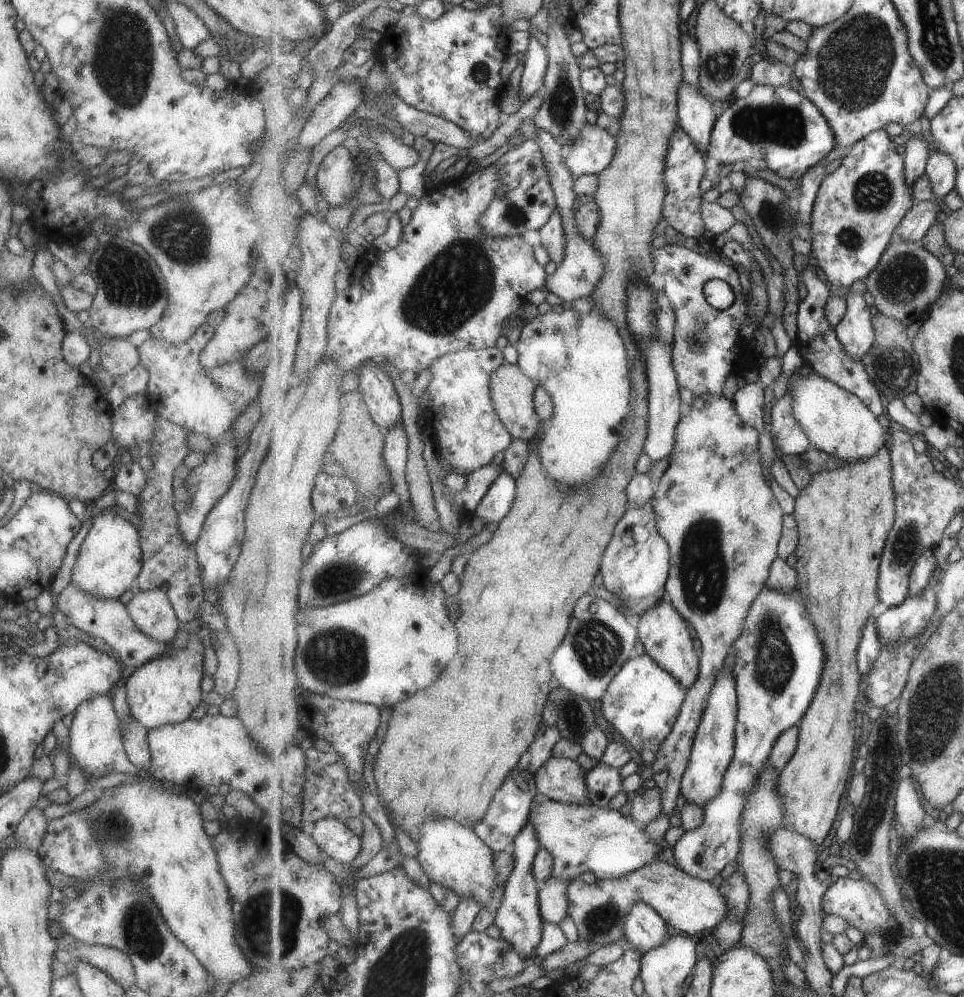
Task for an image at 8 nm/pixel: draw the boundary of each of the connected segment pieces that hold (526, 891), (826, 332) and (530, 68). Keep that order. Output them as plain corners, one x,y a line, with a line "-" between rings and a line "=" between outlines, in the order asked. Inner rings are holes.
529,821
511,848
516,858
515,868
503,886
504,892
500,897
500,905
493,913
492,924
503,934
505,940
515,947
515,950
525,959
530,961
536,956
536,950
541,944
543,936
543,923
541,912
539,912
539,884
533,872
533,863
541,843
535,827
=
813,267
807,268
799,273
799,279
807,288
807,296
800,301
797,312
797,340
795,346
803,358
803,362
811,365
819,375
832,380
835,384
842,386
845,390
859,395
864,403
878,416
885,412
885,406
881,402
881,394
874,382
871,382
869,373
863,361
851,358
844,349
843,343
836,333
836,326
830,324
825,314
825,305
831,298
829,287
817,276
=
535,38
530,39
527,47
525,67
523,68
521,83
519,84
519,100
521,104
529,100
531,96
534,96
537,90
544,85
549,58
547,48
539,46

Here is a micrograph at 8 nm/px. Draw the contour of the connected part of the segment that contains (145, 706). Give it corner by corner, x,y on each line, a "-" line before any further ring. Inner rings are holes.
183,627
176,630
170,649
129,670
123,678
131,717
146,730
185,720
203,699
199,681
203,678
203,643
198,634

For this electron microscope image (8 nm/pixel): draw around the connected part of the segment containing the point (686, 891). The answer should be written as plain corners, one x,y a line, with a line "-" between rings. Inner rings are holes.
661,858
619,878
577,878
569,885
568,899
569,915
578,926
580,938
595,949
610,945
613,941
623,940
626,917
639,900
655,908
675,932
686,936
699,932
710,934
722,918
728,915
728,904
720,887
692,877
676,864
669,864

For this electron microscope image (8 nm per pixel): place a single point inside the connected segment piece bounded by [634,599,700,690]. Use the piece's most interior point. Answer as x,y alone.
667,637

